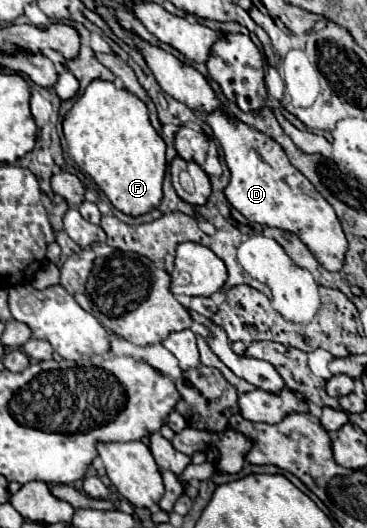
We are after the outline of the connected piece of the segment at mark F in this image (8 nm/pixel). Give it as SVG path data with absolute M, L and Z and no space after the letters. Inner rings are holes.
M92 80L64 116L62 128L70 158L80 166L82 172L92 176L98 188L118 210L122 210L124 214L144 214L146 210L150 210L150 206L158 206L158 198L162 198L162 178L166 174L166 144L152 128L148 120L148 108L138 96L128 90L114 88L112 82Z

